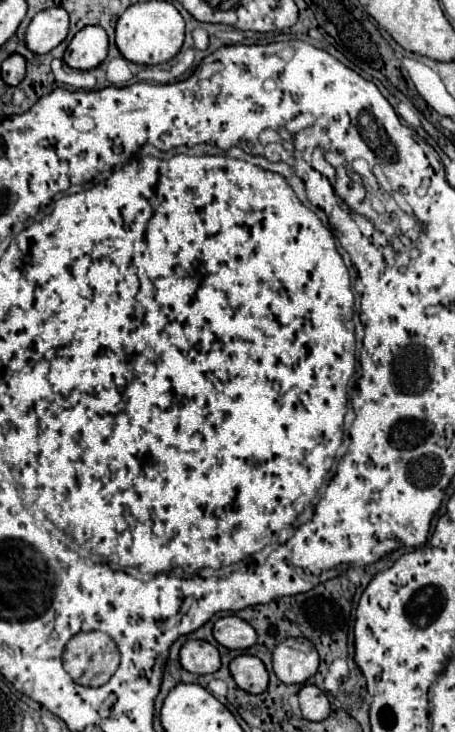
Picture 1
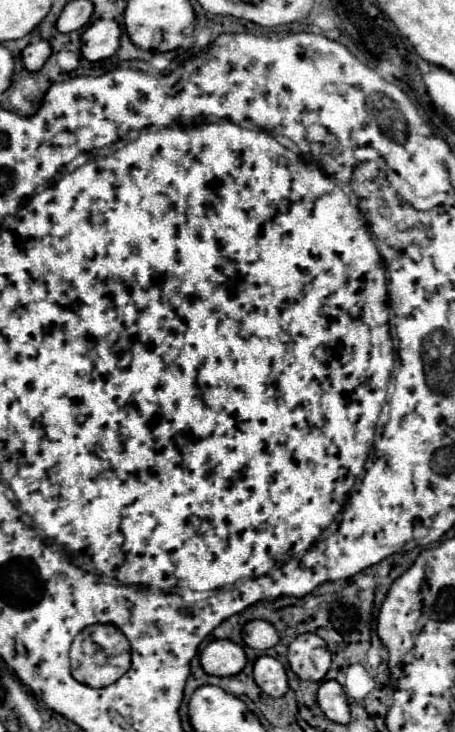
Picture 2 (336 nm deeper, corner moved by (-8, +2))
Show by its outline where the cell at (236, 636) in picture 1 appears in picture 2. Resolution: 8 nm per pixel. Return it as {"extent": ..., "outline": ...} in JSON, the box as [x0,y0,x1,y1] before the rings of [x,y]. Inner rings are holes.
{"extent":[243,621,279,649],"outline":[[[249,621],[243,627],[243,641],[253,649],[269,649],[279,643],[279,635],[269,621]]]}

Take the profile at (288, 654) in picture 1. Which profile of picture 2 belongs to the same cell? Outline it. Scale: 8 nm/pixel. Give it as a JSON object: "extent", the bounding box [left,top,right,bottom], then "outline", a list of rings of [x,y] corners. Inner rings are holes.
{"extent":[289,633,331,681],"outline":[[[303,633],[289,645],[289,665],[303,681],[323,681],[331,667],[331,651],[315,633]]]}

